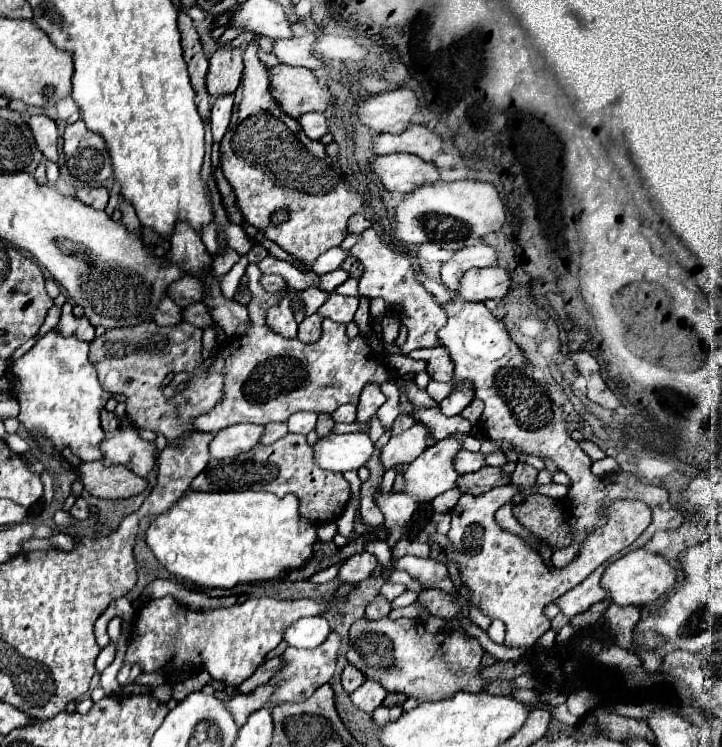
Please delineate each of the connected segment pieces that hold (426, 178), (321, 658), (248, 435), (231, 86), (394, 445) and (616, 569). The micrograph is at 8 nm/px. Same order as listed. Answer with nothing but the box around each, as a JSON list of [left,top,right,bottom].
[[370,154,440,194],[266,632,340,708],[210,424,264,460],[206,46,244,98],[381,422,428,468],[602,550,682,606]]

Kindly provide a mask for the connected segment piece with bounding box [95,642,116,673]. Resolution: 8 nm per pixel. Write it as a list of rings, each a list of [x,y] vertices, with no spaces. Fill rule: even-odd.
[[[110,642],[106,648],[103,648],[98,655],[95,668],[99,673],[102,673],[108,666],[113,662],[115,658],[116,645],[113,642]]]

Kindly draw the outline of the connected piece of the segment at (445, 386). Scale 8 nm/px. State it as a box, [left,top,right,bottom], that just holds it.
[426,380,454,402]

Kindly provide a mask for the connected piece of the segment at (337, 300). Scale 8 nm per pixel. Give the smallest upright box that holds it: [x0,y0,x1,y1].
[318,296,358,324]

